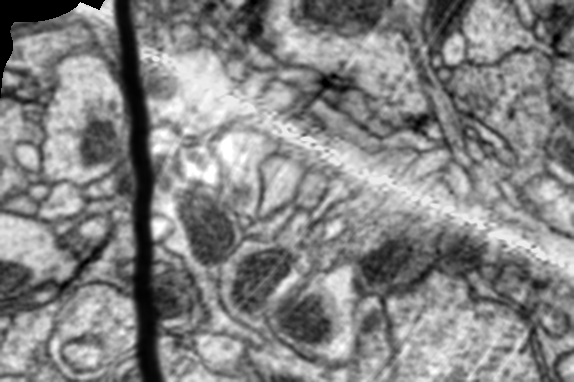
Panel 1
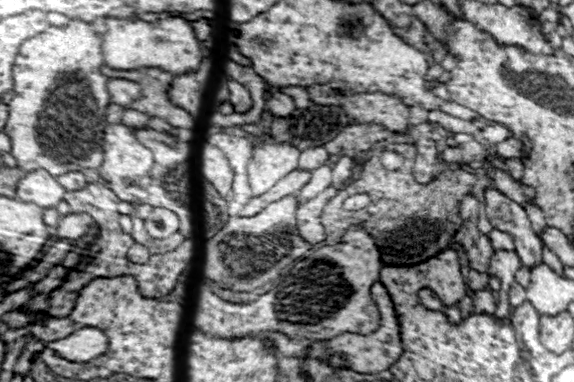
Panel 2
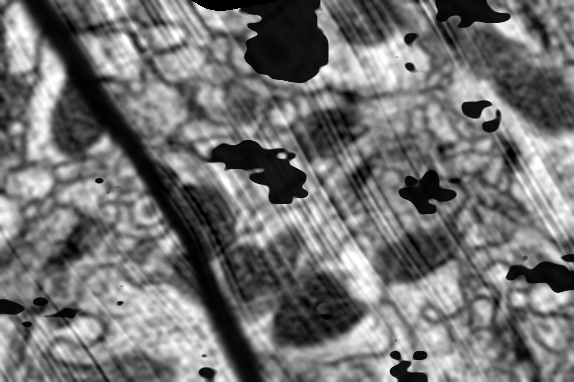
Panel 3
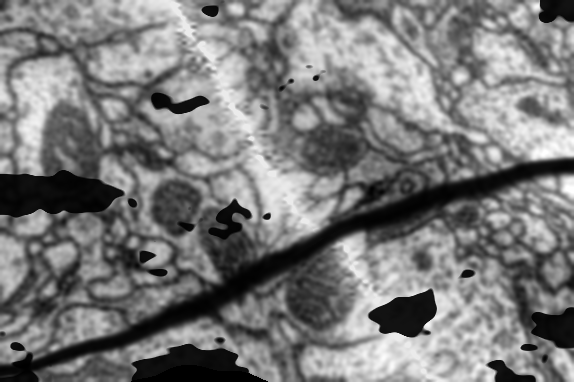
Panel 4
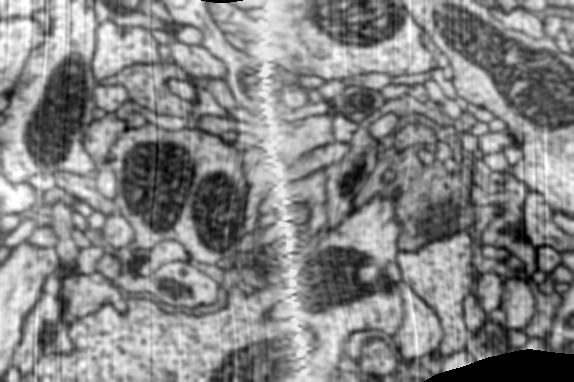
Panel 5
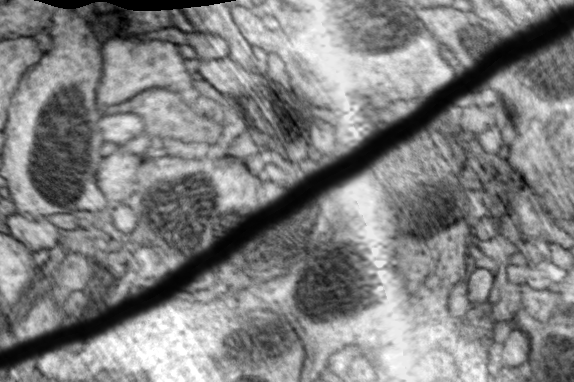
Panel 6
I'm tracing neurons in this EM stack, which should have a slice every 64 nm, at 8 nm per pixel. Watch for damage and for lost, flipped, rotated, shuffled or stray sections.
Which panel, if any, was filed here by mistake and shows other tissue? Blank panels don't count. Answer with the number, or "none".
none

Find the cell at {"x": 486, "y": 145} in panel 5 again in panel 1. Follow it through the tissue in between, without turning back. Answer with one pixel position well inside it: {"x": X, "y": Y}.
{"x": 434, "y": 161}

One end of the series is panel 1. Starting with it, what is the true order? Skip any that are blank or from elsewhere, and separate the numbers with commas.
1, 4, 2, 3, 6, 5

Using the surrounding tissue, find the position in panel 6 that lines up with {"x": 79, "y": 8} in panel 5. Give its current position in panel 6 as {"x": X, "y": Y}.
{"x": 80, "y": 25}

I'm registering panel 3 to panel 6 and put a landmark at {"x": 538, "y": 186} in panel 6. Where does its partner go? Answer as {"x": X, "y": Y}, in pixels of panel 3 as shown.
{"x": 538, "y": 212}

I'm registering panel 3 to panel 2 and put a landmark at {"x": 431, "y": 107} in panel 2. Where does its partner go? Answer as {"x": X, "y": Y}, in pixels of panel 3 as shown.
{"x": 430, "y": 115}

